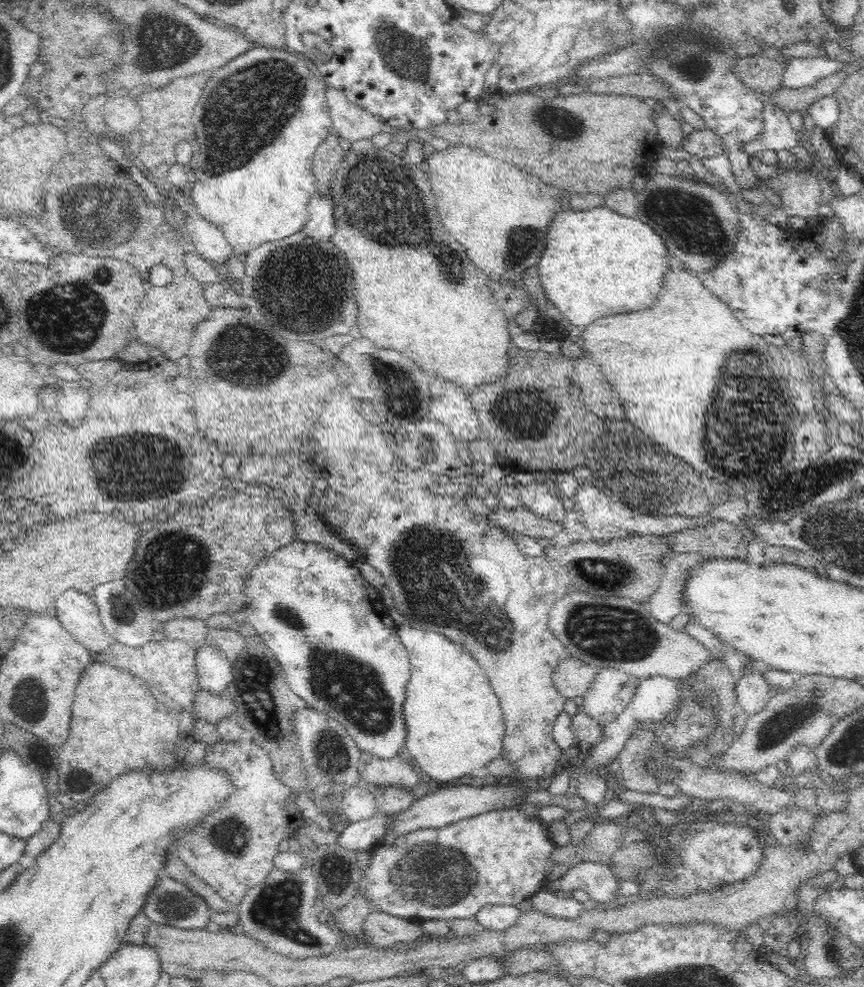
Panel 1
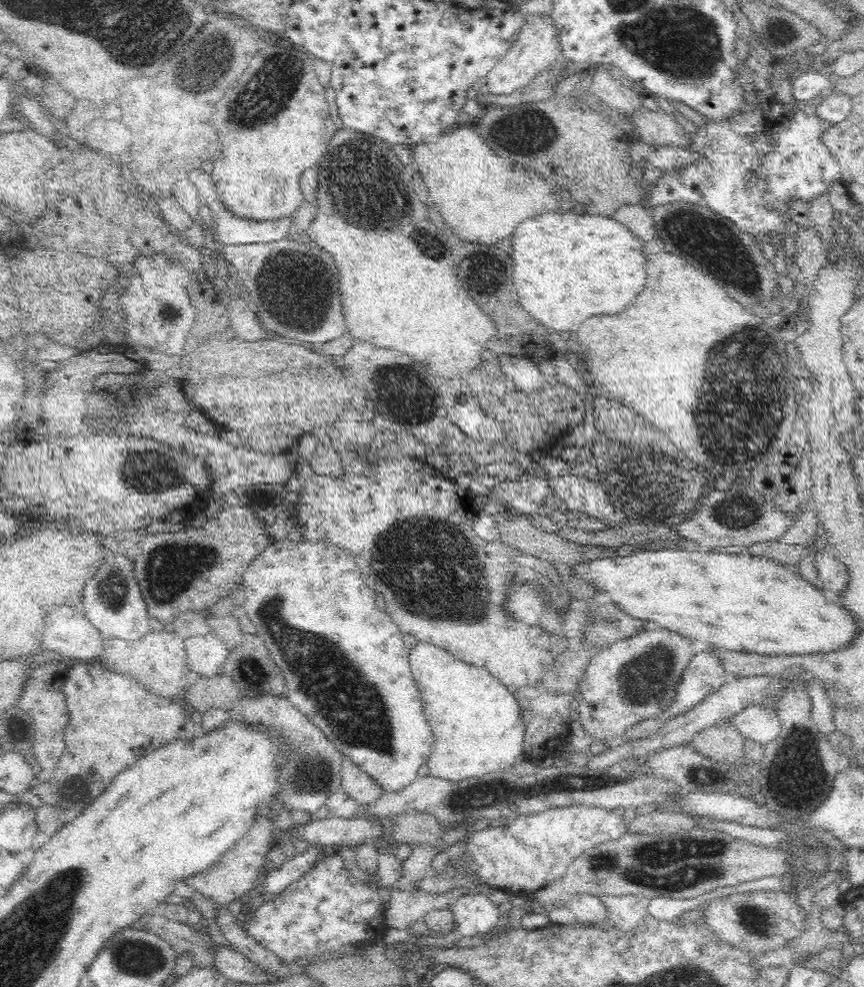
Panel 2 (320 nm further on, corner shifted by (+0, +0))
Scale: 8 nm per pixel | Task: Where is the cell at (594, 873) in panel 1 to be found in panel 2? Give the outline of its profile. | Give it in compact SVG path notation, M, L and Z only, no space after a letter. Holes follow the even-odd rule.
M603 895L600 898L609 913L609 924L623 932L638 929L648 917L648 900L646 897Z

